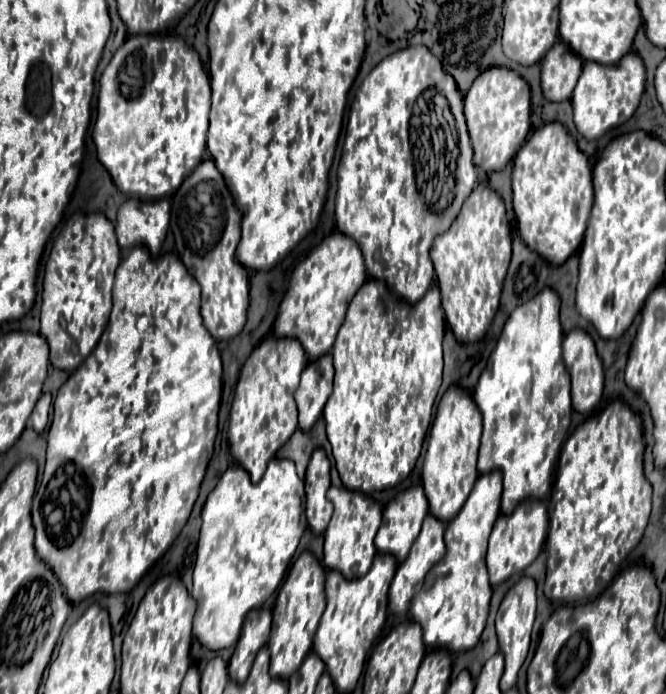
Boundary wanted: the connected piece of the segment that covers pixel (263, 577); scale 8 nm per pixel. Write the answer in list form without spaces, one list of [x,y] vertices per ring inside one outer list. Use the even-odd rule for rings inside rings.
[[[273,459],[263,479],[253,485],[247,471],[241,467],[229,467],[217,487],[209,493],[203,507],[201,537],[197,545],[197,561],[193,571],[193,597],[199,603],[193,633],[201,645],[211,651],[221,651],[237,643],[245,615],[251,609],[259,609],[279,587],[289,567],[291,557],[297,551],[303,535],[301,527],[301,499],[297,491],[303,491],[303,481],[295,473],[295,463],[289,459]]]

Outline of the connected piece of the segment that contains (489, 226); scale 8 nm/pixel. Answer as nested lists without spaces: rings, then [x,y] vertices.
[[[479,183],[463,203],[451,229],[439,235],[430,249],[447,325],[459,343],[481,341],[499,309],[503,279],[512,255],[512,230],[505,217],[503,199],[485,183]]]

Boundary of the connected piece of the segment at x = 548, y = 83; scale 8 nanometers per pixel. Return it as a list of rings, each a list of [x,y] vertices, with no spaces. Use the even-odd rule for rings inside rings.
[[[557,41],[541,61],[541,87],[545,99],[555,103],[569,101],[581,69],[583,61],[575,57],[575,53],[571,53],[563,41]]]

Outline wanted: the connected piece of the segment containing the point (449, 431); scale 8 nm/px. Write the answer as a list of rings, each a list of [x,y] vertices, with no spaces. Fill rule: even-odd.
[[[449,387],[443,399],[439,401],[435,421],[429,431],[427,453],[423,463],[423,489],[427,493],[431,515],[439,521],[449,523],[467,501],[479,471],[477,471],[477,453],[479,453],[479,439],[481,439],[481,413],[473,403],[471,395],[459,387]]]

